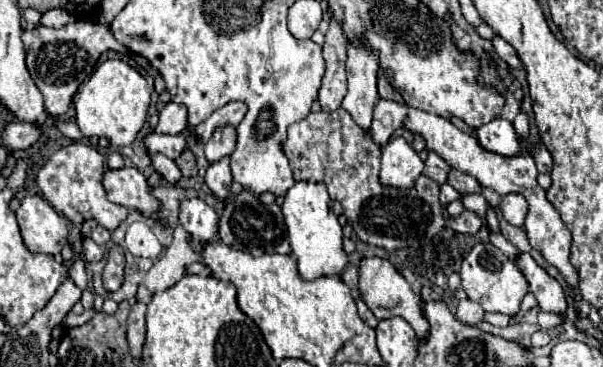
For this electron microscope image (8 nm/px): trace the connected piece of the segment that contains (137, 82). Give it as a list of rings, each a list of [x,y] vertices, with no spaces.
[[[107,59],[101,63],[91,79],[83,83],[75,97],[73,105],[77,109],[77,125],[85,137],[105,137],[115,147],[131,145],[139,129],[147,119],[147,109],[151,103],[151,87],[145,77],[119,59]]]

